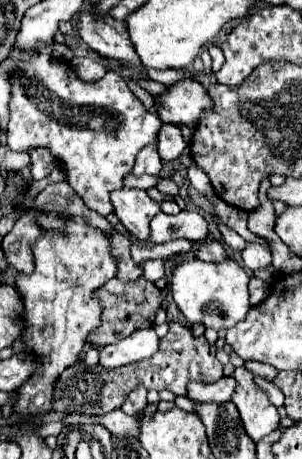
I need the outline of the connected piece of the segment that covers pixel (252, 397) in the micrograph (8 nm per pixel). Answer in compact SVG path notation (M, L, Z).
M238 367L234 369L232 377L236 379L232 401L240 411L246 433L254 443L258 443L266 433L272 433L276 429L280 421L278 409L270 403L266 391L256 385L254 375L248 369Z

